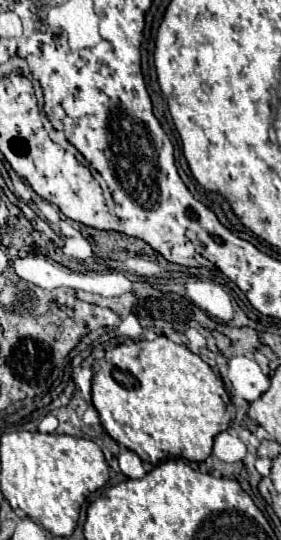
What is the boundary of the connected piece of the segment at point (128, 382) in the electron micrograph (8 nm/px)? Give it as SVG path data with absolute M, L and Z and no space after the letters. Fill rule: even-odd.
M157 336L151 342L145 340L139 344L121 344L107 352L103 360L95 360L92 402L109 436L149 464L159 464L169 456L203 462L211 454L213 438L221 430L227 430L231 422L231 400L223 388L221 378L217 378L211 366L193 354L187 346L175 344L165 336Z

